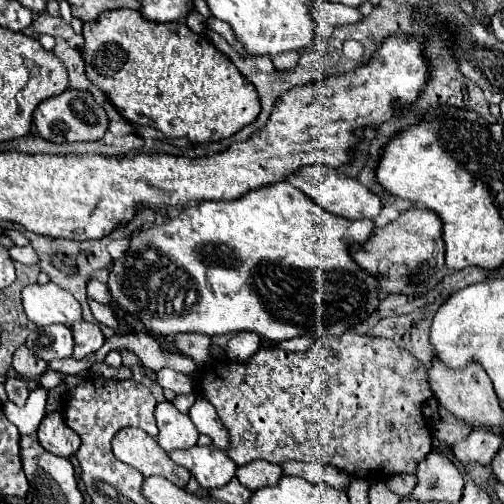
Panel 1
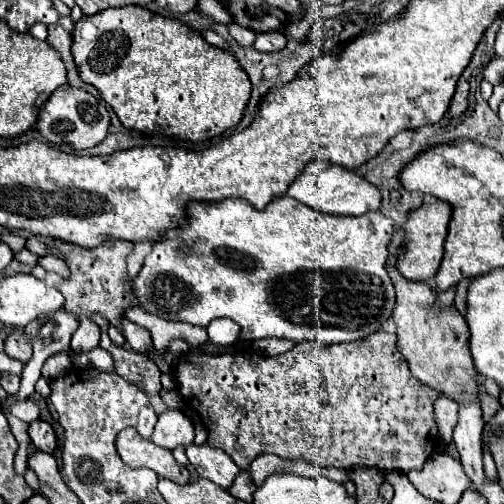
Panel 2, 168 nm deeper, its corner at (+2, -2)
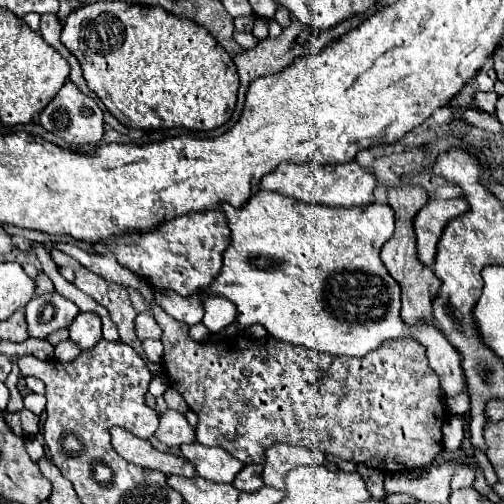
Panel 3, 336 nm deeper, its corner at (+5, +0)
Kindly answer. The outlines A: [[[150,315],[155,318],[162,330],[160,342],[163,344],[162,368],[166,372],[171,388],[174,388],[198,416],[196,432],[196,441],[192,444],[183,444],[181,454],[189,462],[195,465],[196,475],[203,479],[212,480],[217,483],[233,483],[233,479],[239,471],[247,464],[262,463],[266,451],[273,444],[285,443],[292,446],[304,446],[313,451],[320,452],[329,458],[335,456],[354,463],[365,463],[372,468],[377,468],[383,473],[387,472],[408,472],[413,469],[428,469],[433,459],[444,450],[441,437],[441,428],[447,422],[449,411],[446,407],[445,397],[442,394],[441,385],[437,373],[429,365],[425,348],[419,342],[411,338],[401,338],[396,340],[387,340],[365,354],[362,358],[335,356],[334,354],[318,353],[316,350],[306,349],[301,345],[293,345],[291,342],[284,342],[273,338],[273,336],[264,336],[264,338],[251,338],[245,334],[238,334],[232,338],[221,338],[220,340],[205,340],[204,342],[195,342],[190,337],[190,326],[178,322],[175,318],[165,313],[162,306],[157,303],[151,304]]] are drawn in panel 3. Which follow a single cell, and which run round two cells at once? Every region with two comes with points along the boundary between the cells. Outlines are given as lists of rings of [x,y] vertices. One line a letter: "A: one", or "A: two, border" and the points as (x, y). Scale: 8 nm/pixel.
A: two, border (196, 441), (203, 445), (223, 447), (243, 465)

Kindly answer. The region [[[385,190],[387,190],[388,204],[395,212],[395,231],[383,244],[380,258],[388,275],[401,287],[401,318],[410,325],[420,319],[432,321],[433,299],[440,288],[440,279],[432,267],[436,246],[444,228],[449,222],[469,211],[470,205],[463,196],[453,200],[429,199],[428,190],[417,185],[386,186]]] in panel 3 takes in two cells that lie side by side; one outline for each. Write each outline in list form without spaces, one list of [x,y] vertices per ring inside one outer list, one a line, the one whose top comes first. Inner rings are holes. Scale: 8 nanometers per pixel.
[[[404,185],[400,187],[386,186],[388,204],[395,212],[395,231],[380,252],[381,261],[387,270],[388,275],[393,277],[398,286],[401,287],[400,310],[401,318],[406,324],[413,325],[420,319],[432,321],[433,299],[440,288],[440,279],[432,266],[427,266],[419,261],[417,252],[417,237],[414,230],[414,218],[417,212],[429,202],[429,193],[426,188],[417,185]]]
[[[464,197],[443,200],[429,199],[414,218],[419,261],[427,266],[434,263],[436,246],[449,222],[469,211],[469,203]]]

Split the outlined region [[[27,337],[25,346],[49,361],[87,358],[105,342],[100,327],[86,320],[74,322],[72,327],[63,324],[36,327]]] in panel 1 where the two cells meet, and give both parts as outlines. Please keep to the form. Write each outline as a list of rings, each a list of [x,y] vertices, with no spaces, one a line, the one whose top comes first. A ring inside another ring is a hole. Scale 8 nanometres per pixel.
[[[80,320],[71,327],[74,337],[73,358],[84,359],[104,345],[105,336],[97,324]]]
[[[70,326],[36,327],[27,337],[25,346],[35,351],[37,357],[49,361],[73,357],[74,337]]]

